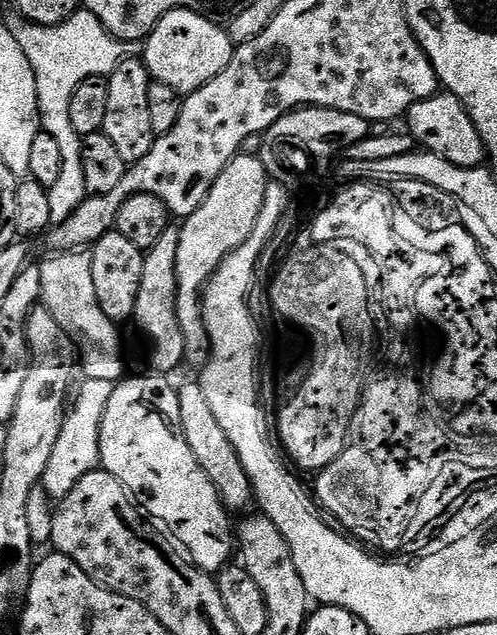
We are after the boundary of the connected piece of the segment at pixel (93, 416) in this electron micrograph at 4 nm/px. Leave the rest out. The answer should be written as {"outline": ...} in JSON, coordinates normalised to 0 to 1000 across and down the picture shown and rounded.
{"outline":[[[171,597],[157,619],[133,649],[127,676],[111,698],[111,709],[95,729],[95,740],[85,754],[85,772],[107,783],[111,789],[131,786],[133,780],[151,770],[151,764],[183,742],[197,740],[203,715],[199,713],[199,676],[215,633],[223,628],[233,605],[223,600]]]}

